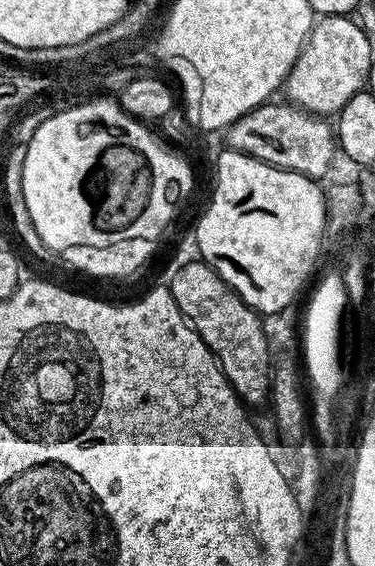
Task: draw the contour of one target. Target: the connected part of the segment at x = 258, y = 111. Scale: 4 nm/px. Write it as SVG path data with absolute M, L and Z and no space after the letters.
M263 103L234 121L225 131L225 145L271 166L296 171L315 180L325 177L336 153L333 127L329 127L323 117L309 114L291 103L276 103Z

